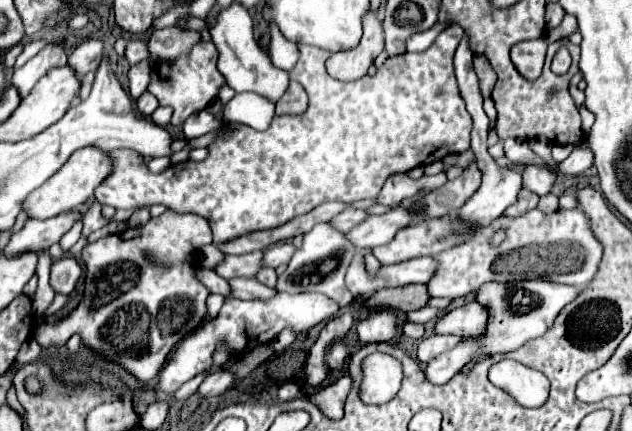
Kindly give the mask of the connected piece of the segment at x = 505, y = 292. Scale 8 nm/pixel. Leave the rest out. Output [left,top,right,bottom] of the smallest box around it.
[425,280,579,384]

